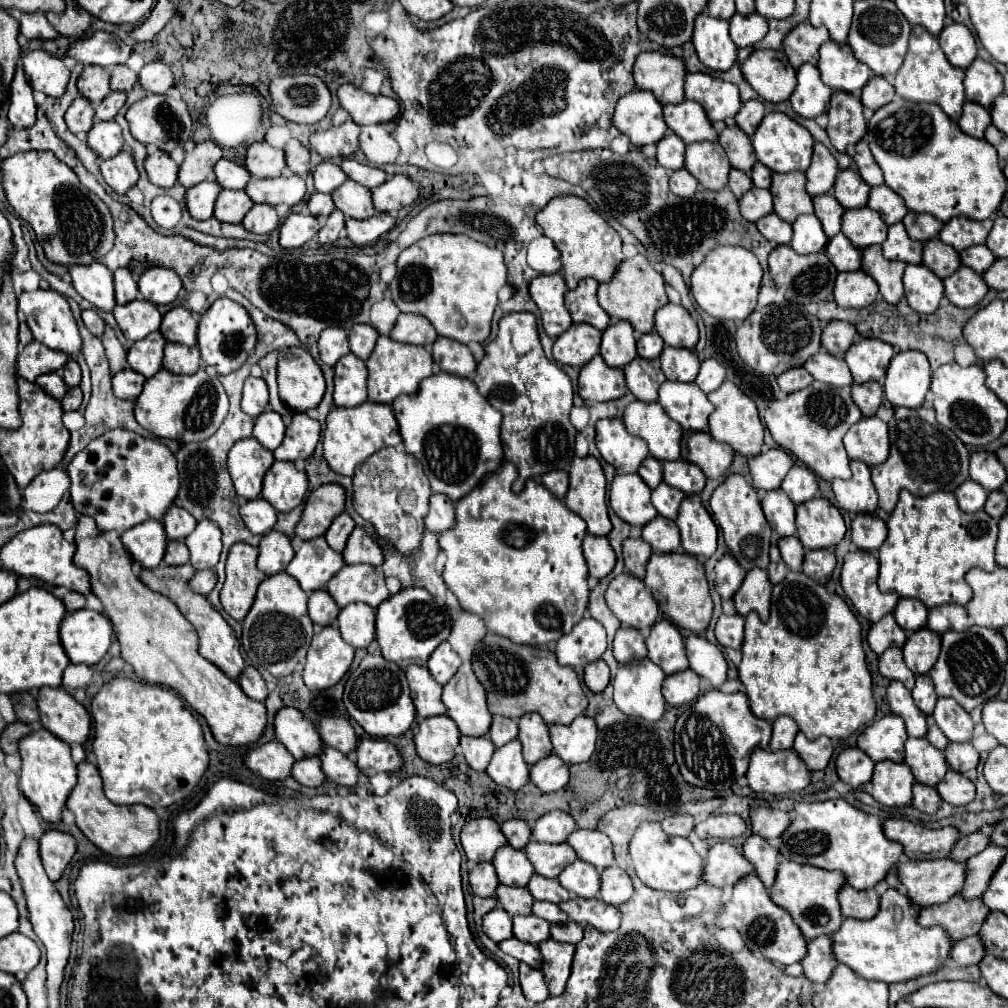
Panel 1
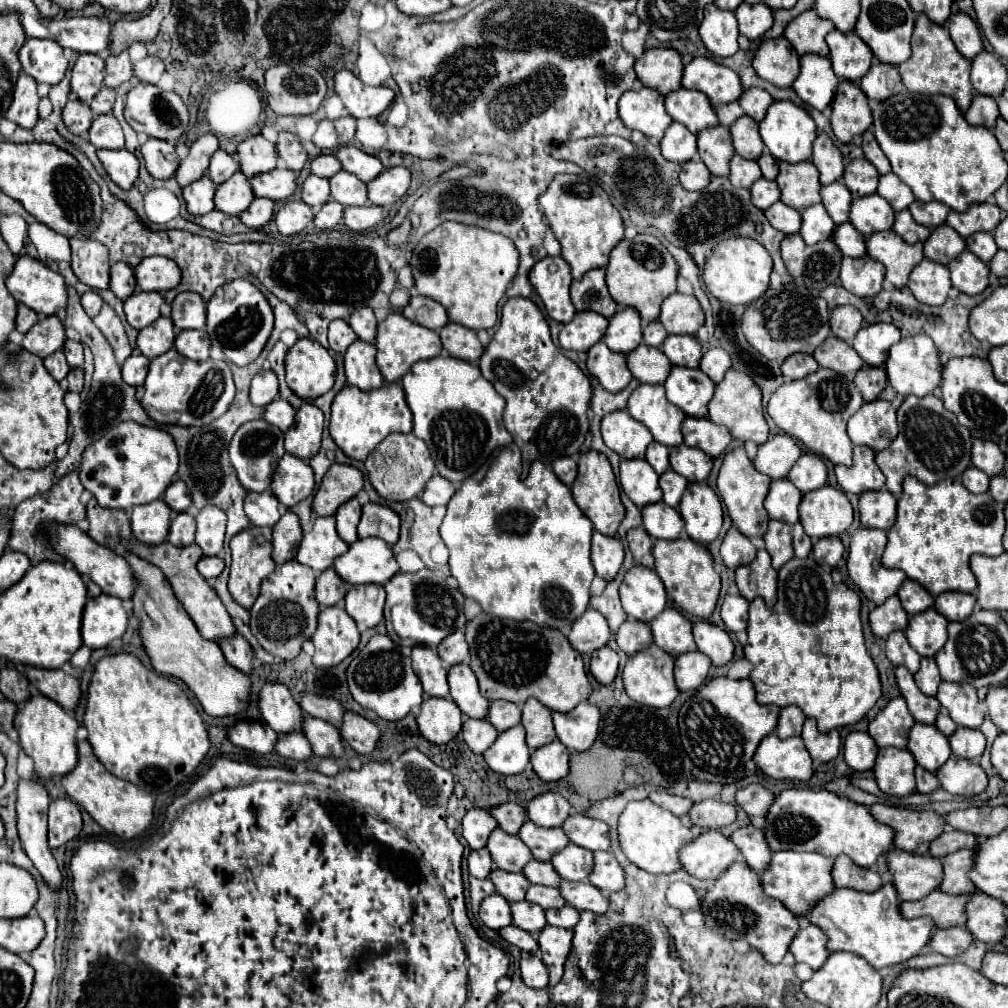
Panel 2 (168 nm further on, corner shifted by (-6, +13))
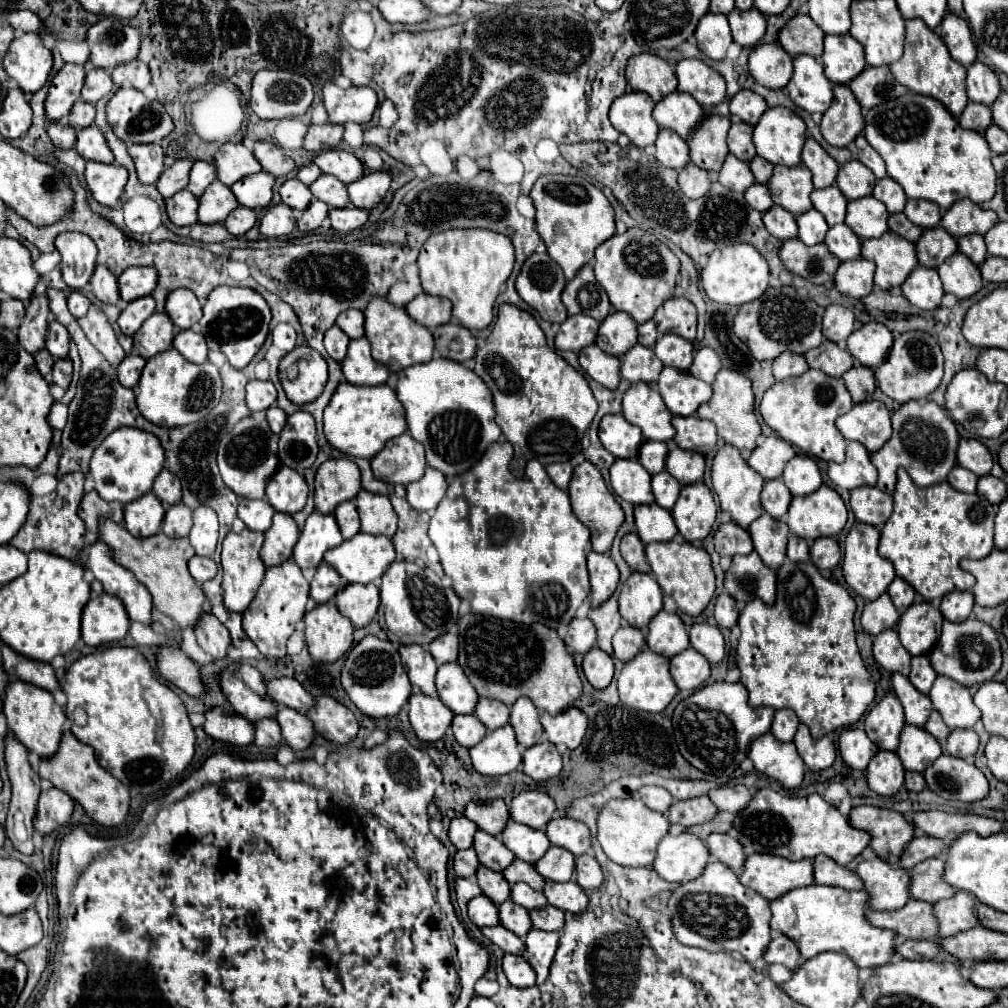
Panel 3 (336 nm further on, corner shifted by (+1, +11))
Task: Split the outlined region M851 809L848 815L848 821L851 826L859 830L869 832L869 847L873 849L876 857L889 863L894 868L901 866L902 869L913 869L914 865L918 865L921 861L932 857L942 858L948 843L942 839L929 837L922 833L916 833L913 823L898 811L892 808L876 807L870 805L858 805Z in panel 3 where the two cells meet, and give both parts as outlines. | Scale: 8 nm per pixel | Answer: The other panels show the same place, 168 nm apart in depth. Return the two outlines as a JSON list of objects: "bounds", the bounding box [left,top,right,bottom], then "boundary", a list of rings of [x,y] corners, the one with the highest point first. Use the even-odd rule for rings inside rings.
[{"bounds":[848,805,916,868],"boundary":[[[858,805],[851,809],[848,821],[851,826],[869,832],[869,847],[876,857],[894,868],[900,866],[905,847],[916,831],[913,823],[892,808]]]},{"bounds":[900,833,948,869],"boundary":[[[915,833],[912,841],[909,841],[907,847],[900,858],[900,866],[902,869],[913,869],[914,865],[918,865],[921,861],[932,857],[942,858],[948,843],[942,839],[929,837],[922,833]]]}]

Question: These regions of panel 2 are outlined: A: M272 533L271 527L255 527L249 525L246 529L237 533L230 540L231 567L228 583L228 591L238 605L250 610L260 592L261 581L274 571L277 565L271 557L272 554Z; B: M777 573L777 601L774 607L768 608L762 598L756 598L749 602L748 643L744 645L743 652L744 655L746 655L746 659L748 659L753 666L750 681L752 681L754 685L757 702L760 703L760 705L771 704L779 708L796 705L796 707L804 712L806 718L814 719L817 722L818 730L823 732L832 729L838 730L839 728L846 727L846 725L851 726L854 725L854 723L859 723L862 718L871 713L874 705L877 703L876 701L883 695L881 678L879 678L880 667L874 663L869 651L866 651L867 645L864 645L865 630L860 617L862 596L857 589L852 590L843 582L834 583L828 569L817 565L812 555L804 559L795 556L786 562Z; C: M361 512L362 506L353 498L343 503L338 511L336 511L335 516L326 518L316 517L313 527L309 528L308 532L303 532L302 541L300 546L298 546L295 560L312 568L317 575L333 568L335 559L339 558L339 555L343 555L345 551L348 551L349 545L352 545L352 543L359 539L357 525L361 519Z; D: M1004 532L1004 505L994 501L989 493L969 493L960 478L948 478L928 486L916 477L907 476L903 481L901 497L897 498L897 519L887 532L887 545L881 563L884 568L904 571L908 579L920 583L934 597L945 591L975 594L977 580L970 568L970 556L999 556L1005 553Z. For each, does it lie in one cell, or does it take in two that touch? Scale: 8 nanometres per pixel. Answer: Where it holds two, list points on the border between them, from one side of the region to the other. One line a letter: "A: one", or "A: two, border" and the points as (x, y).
A: one
B: one
C: two, border (335, 516), (335, 530), (348, 546)
D: one

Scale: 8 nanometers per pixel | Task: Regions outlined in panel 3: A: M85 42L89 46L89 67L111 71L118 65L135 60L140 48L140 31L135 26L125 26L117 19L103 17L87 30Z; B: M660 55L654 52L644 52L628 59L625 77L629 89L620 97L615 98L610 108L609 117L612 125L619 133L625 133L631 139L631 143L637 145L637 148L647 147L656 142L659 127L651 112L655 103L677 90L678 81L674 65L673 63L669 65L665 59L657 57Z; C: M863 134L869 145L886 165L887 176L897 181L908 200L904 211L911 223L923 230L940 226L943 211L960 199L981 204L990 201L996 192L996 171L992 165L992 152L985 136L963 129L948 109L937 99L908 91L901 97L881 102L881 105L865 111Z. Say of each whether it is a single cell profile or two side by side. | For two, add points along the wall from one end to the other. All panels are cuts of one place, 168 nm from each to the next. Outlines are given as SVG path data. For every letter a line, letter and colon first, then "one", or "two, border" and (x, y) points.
A: one
B: two, border (629, 89), (646, 92), (654, 103)
C: two, border (908, 199), (924, 198), (932, 200), (943, 210)

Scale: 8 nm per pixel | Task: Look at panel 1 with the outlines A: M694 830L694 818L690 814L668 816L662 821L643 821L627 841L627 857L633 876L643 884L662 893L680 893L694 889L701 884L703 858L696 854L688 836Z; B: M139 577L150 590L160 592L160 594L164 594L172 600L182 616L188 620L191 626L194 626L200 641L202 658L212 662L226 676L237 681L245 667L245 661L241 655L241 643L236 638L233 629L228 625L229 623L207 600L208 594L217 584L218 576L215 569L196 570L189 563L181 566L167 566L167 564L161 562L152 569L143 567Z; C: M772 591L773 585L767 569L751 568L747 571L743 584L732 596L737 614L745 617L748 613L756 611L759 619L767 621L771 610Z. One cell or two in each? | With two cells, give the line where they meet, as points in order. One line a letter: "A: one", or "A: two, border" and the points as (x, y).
A: two, border (659, 821), (658, 823), (665, 831), (679, 836)
B: two, border (197, 570), (191, 576), (188, 584), (195, 591), (206, 597)
C: one

